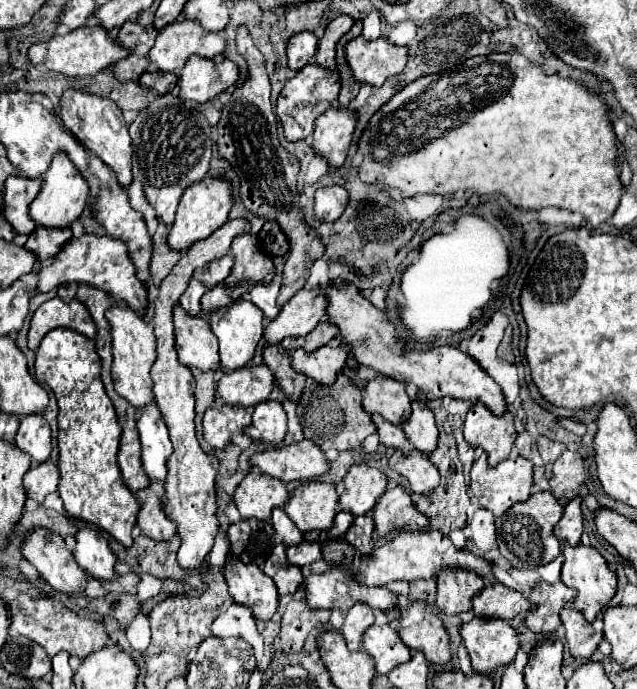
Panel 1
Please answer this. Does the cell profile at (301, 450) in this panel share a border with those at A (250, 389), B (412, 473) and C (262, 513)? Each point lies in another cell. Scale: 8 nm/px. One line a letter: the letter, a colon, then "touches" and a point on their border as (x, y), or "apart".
A: apart
B: apart
C: touches (274, 477)

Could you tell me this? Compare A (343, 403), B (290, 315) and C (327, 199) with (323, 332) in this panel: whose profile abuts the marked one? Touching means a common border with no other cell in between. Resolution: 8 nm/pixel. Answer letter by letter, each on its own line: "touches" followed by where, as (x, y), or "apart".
A: apart
B: touches (312, 328)
C: apart

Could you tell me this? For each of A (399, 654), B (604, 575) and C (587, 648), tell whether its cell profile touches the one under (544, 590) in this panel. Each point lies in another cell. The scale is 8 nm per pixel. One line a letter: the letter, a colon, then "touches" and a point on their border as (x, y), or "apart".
A: apart
B: touches (571, 588)
C: touches (560, 612)

